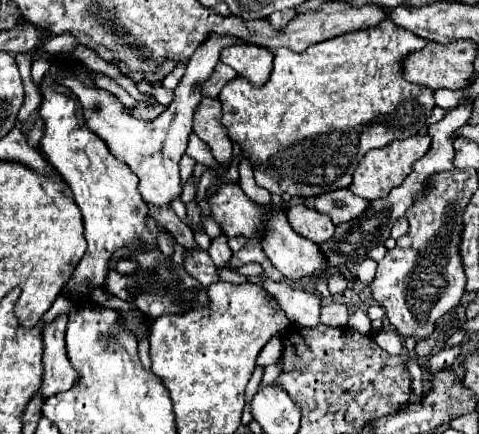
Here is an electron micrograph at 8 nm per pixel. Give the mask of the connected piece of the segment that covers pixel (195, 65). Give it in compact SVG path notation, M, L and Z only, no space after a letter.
M210 35L210 39L206 43L202 43L196 49L196 53L192 55L192 59L188 61L186 73L174 91L176 93L174 103L168 105L166 111L154 121L142 121L142 119L132 117L112 93L82 83L72 71L62 71L62 73L54 75L56 83L62 83L64 87L68 87L74 93L74 97L78 99L88 129L92 133L96 133L100 139L104 139L110 153L116 159L124 161L132 169L132 173L136 173L136 177L140 179L138 189L146 203L152 203L154 207L170 207L170 201L178 199L178 195L182 191L178 163L186 151L188 135L192 131L192 115L194 115L196 103L200 103L200 97L202 97L200 91L196 91L196 89L200 87L200 83L204 83L204 79L208 79L210 71L216 67L218 59L220 59L220 49L228 47L232 43L238 43L238 39L232 39L228 35L226 37Z

